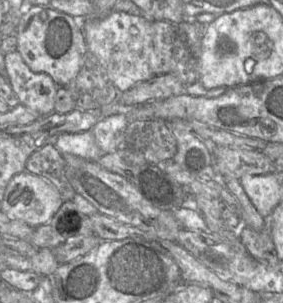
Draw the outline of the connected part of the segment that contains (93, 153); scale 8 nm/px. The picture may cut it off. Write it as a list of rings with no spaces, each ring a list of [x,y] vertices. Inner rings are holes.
[[[91,131],[60,134],[54,146],[62,154],[75,155],[87,161],[96,162],[106,154],[97,146]]]

